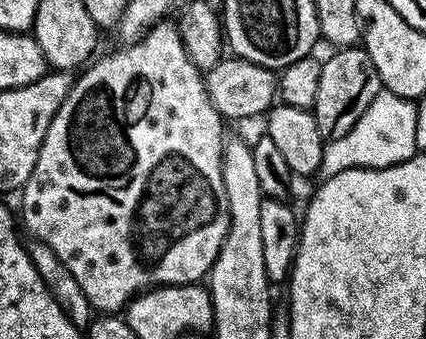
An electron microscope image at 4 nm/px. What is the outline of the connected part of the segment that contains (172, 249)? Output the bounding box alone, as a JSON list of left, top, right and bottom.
[19,21,229,313]

